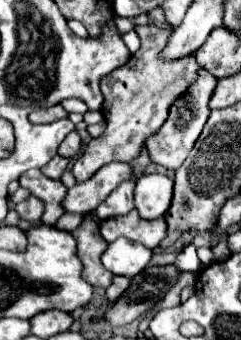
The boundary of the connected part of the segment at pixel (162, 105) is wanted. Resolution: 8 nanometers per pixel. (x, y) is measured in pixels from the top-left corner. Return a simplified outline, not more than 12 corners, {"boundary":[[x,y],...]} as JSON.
{"boundary":[[136,26],[140,50],[102,78],[106,130],[78,182],[134,160],[202,68],[162,60],[172,28]]}

